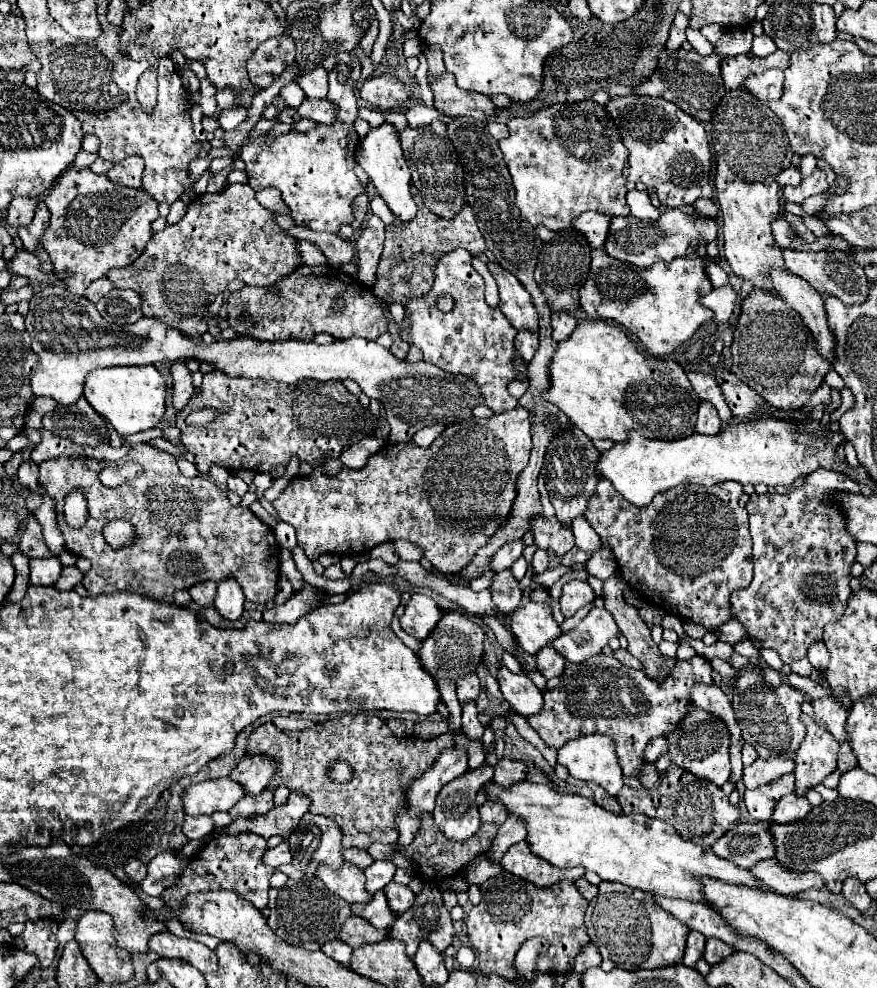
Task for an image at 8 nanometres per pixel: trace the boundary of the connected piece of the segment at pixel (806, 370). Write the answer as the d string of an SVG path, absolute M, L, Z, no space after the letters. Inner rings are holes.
M757 289L743 299L741 317L733 335L731 357L731 371L755 389L769 405L783 411L803 407L833 367L827 359L817 355L813 335L809 335L809 329L801 323L801 317L781 297L765 295L765 291Z

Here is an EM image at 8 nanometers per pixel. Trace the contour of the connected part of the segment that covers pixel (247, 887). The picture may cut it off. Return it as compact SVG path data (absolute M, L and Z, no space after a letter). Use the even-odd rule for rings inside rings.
M237 833L237 835L221 835L217 839L207 841L207 845L191 859L189 871L181 877L177 887L171 887L161 897L166 905L178 909L183 905L183 897L197 891L215 891L215 889L229 889L235 891L245 901L253 903L259 911L267 907L267 891L269 891L269 877L273 869L267 867L261 857L267 851L267 841L255 833Z

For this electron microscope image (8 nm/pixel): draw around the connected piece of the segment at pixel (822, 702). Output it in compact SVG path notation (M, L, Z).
M827 697L827 699L815 699L811 701L813 709L815 709L815 717L819 717L827 727L829 727L829 733L839 741L847 741L849 735L845 731L845 721L847 721L847 715L849 711L833 697Z

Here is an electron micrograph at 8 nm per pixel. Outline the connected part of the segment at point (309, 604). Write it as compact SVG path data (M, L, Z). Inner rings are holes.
M305 583L305 587L297 593L293 593L293 597L285 605L275 605L273 609L263 611L263 621L271 623L271 625L275 625L275 623L295 623L301 615L309 613L309 609L319 607L321 605L319 601L323 597L325 595L319 589Z

